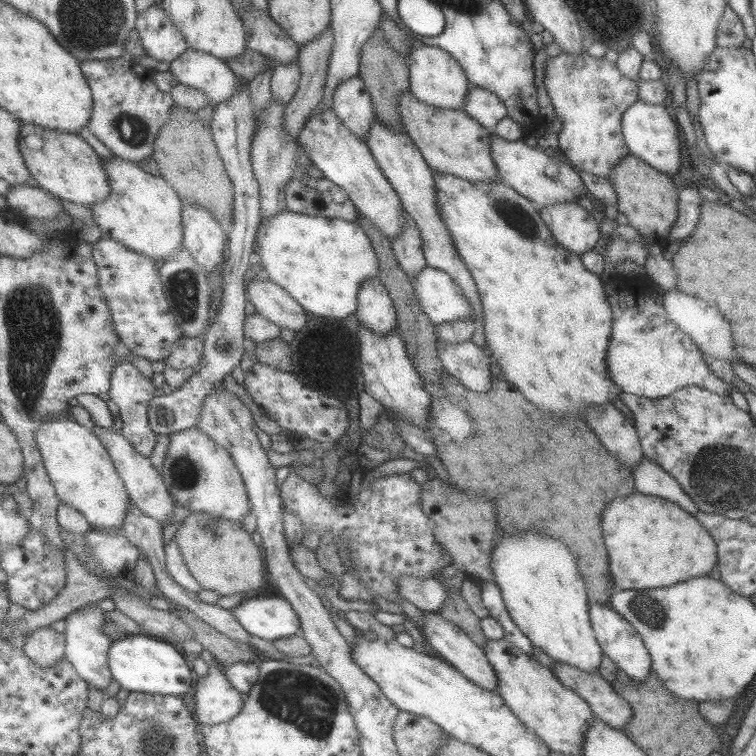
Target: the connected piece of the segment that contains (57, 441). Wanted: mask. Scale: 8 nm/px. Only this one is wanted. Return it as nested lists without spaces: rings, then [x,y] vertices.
[[[61,415],[42,425],[38,443],[63,503],[80,510],[94,528],[123,528],[134,501],[114,457],[101,438],[68,415]]]

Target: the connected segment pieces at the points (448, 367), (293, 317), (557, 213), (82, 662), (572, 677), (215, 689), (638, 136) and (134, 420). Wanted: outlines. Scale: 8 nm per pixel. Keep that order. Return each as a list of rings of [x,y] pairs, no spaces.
[[[436,338],[438,357],[445,372],[456,378],[464,387],[476,393],[488,393],[492,388],[493,374],[490,371],[490,353],[486,347],[471,340],[460,344],[446,344]]]
[[[270,278],[248,282],[248,297],[266,318],[283,328],[300,332],[310,324],[310,312],[286,288]]]
[[[576,202],[542,206],[540,216],[556,242],[576,254],[594,250],[600,240],[599,223],[594,214]]]
[[[98,603],[88,604],[78,609],[72,617],[66,620],[66,633],[68,636],[67,658],[78,668],[78,672],[89,681],[91,686],[107,692],[110,684],[114,682],[115,676],[110,666],[110,654],[114,647],[115,640],[106,632],[108,622],[107,611],[102,609]]]
[[[554,660],[551,670],[565,687],[586,700],[597,718],[608,726],[622,730],[630,722],[634,715],[630,703],[598,672],[586,672],[560,660]]]
[[[223,665],[212,666],[212,672],[200,680],[197,690],[197,712],[200,723],[222,724],[234,720],[250,700],[250,693],[236,688]]]
[[[638,99],[621,118],[623,137],[630,152],[644,160],[651,168],[665,173],[666,175],[677,174],[682,164],[681,148],[685,146],[684,137],[680,126],[672,120],[670,112],[664,104],[648,104]]]
[[[124,359],[114,372],[113,387],[110,395],[111,399],[121,408],[121,416],[124,422],[122,433],[140,453],[144,453],[148,457],[154,454],[156,444],[158,444],[158,433],[152,427],[149,414],[152,407],[151,403],[157,398],[156,392],[158,390],[154,380],[144,376],[140,372],[140,368],[134,366],[130,359]]]

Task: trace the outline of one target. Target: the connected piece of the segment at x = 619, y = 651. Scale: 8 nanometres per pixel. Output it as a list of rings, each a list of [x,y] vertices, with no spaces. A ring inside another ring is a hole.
[[[590,602],[590,622],[594,633],[596,633],[597,642],[604,651],[605,656],[611,658],[619,670],[623,670],[634,680],[644,683],[648,674],[652,672],[652,659],[646,649],[642,636],[638,634],[635,627],[630,624],[624,617],[620,616],[611,606],[600,603]]]

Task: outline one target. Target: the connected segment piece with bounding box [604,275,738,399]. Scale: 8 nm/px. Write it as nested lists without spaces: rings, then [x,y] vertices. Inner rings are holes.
[[[630,276],[604,280],[612,305],[612,334],[606,362],[612,381],[626,393],[646,399],[664,399],[687,387],[699,387],[722,397],[732,397],[737,388],[712,373],[699,346],[670,320],[664,300],[656,301],[646,285]]]

